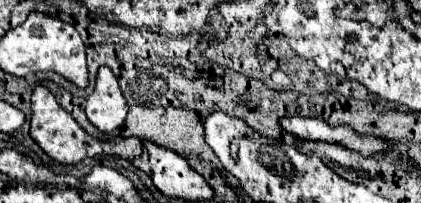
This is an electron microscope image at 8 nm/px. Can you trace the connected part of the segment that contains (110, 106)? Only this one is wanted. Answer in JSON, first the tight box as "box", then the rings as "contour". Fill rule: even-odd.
{"box":[86,67,128,133],"contour":[[[100,67],[96,75],[96,89],[86,99],[86,115],[90,123],[102,131],[110,133],[124,125],[128,113],[128,103],[118,87],[118,79],[108,67]]]}

